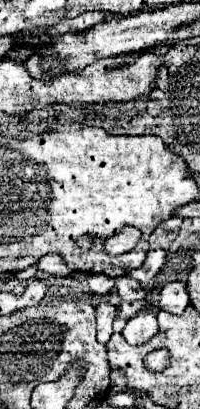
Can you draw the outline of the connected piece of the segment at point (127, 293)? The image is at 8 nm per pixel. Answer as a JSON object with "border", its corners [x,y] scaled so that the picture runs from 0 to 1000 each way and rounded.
{"border":[[[615,672],[615,677],[585,677],[575,682],[585,692],[585,707],[595,707],[595,726],[615,736],[685,736],[685,731],[725,731],[735,711],[705,702],[695,687],[655,682],[645,672]]]}

